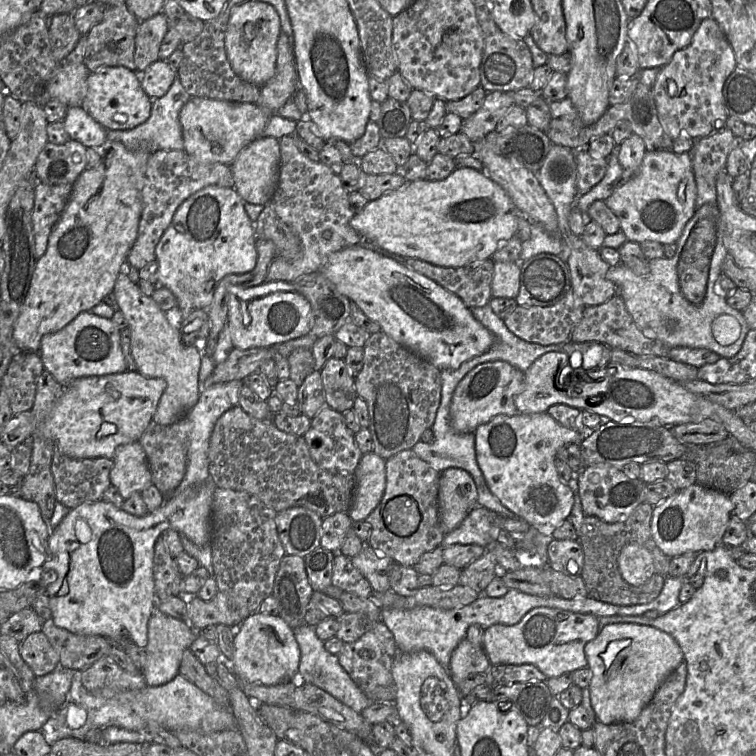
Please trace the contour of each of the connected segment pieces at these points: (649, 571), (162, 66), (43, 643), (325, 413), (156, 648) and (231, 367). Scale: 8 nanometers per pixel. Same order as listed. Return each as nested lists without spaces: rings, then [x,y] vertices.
[[[637,542],[622,548],[618,569],[623,579],[633,586],[644,584],[656,573],[651,552]]]
[[[158,59],[140,74],[143,90],[151,99],[164,96],[176,78],[176,70],[165,60]]]
[[[42,631],[28,635],[19,643],[19,651],[35,676],[46,675],[59,666],[59,654]]]
[[[327,405],[311,419],[310,428],[303,438],[313,461],[320,468],[332,473],[354,474],[363,456],[355,441],[355,434],[346,425],[344,415]]]
[[[155,611],[148,621],[148,643],[145,647],[146,665],[143,676],[148,686],[160,686],[171,681],[178,673],[183,652],[190,648],[198,631],[185,622]]]
[[[271,347],[247,350],[233,348],[224,362],[215,365],[211,376],[203,386],[200,386],[200,393],[215,383],[225,383],[232,380],[243,381],[250,374],[258,372],[260,366],[270,359],[274,359],[274,350]]]

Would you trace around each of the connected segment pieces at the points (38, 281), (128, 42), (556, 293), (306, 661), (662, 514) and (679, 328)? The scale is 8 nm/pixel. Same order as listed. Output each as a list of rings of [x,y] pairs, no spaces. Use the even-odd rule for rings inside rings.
[[[109,142],[101,150],[102,158],[99,164],[96,167],[85,169],[73,184],[70,199],[49,236],[46,252],[36,262],[27,297],[13,328],[13,340],[16,347],[21,352],[38,352],[41,339],[44,335],[55,333],[61,330],[81,312],[90,312],[93,307],[103,301],[103,298],[106,295],[112,293],[118,275],[123,272],[127,265],[126,261],[128,253],[138,235],[138,227],[143,209],[141,189],[144,185],[144,174],[146,170],[147,159],[150,153],[131,150],[120,142]]]
[[[126,4],[106,7],[102,21],[93,26],[87,33],[84,63],[90,73],[106,66],[123,66],[132,71],[137,71],[135,38],[139,22]]]
[[[540,253],[519,262],[518,306],[552,306],[572,288],[569,267],[561,257]]]
[[[300,626],[294,628],[293,632],[300,649],[300,664],[297,673],[299,680],[321,688],[359,714],[373,703],[341,666],[337,655],[325,649],[324,641],[318,638],[313,626]]]
[[[695,483],[653,507],[651,534],[659,549],[671,558],[711,551],[722,544],[732,510],[729,494]]]
[[[707,203],[697,208],[685,225],[674,257],[649,260],[650,271],[645,275],[637,275],[621,263],[609,267],[606,278],[616,285],[617,293],[623,298],[635,324],[647,337],[658,339],[672,348],[704,348],[724,358],[731,358],[741,350],[750,328],[743,313],[728,305],[718,288],[721,267],[728,255],[723,237],[724,222],[719,207],[717,203]]]

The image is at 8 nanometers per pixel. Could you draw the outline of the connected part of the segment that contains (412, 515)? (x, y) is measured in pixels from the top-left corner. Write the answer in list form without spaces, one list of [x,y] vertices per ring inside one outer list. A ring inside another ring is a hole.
[[[408,495],[392,498],[383,510],[387,529],[400,537],[412,535],[421,522],[421,514],[415,500]]]

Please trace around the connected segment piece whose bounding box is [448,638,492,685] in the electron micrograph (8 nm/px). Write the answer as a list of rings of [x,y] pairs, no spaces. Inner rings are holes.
[[[464,638],[452,652],[448,671],[457,685],[470,674],[485,673],[491,665],[483,646],[476,646]]]

